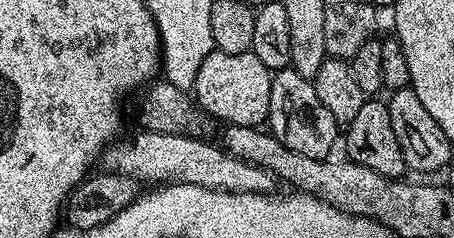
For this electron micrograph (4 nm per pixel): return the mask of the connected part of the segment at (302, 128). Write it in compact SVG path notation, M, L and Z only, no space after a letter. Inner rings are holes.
M290 67L275 70L272 74L270 111L266 125L272 136L290 147L290 151L310 155L310 159L327 158L331 154L328 152L338 145L336 120L334 115L330 115L330 111L326 111L326 107L322 107L322 99L318 99L315 84Z

